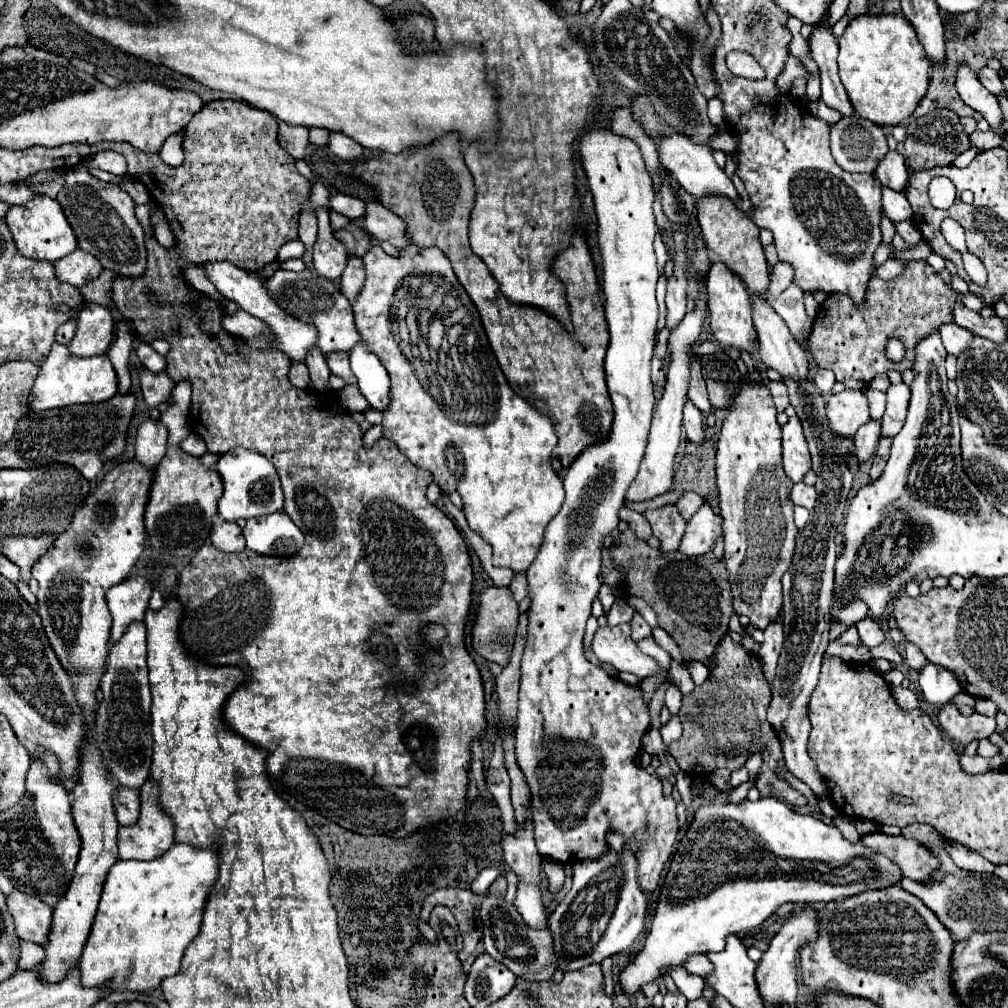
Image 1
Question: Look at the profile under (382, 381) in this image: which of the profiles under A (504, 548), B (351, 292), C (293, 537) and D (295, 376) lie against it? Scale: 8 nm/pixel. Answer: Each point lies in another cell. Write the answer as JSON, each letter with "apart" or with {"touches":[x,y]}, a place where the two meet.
{"A":{"touches":[385,369]},"B":"apart","C":"apart","D":"apart"}

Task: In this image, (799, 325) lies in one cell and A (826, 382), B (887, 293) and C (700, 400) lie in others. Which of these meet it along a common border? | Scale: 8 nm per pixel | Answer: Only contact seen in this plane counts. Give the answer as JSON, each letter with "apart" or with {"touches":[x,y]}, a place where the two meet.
{"A":"apart","B":{"touches":[810,331]},"C":"apart"}

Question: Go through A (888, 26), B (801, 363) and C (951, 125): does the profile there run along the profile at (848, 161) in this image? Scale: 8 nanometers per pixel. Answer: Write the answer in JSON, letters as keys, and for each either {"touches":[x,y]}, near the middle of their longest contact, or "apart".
{"A":{"touches":[869,120]},"B":"apart","C":"apart"}

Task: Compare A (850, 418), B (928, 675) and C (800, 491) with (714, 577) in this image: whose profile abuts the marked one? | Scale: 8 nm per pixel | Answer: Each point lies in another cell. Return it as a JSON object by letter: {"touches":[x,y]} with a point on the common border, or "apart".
{"A":"apart","B":"apart","C":"apart"}

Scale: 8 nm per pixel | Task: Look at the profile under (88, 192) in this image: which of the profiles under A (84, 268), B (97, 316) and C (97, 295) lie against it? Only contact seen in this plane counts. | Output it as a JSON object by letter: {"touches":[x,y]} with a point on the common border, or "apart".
{"A":{"touches":[92,254]},"B":"apart","C":{"touches":[111,271]}}

